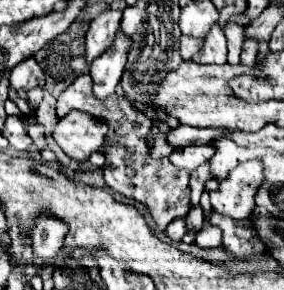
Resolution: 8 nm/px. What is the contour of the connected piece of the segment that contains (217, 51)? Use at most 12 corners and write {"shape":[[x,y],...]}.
{"shape":[[218,25],[192,57],[200,65],[226,63],[226,37]]}

